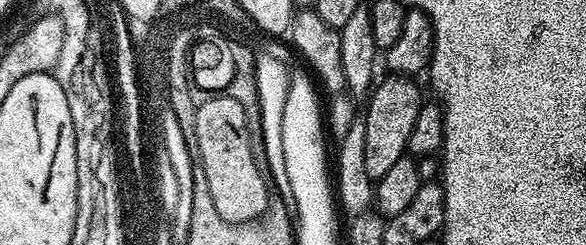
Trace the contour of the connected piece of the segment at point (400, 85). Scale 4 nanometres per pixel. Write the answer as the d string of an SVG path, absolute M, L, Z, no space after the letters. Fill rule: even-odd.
M388 75L384 82L377 84L367 98L368 110L362 118L366 127L365 157L367 174L373 179L380 178L390 170L398 159L406 156L410 131L414 131L414 119L422 104L420 89L408 75Z

